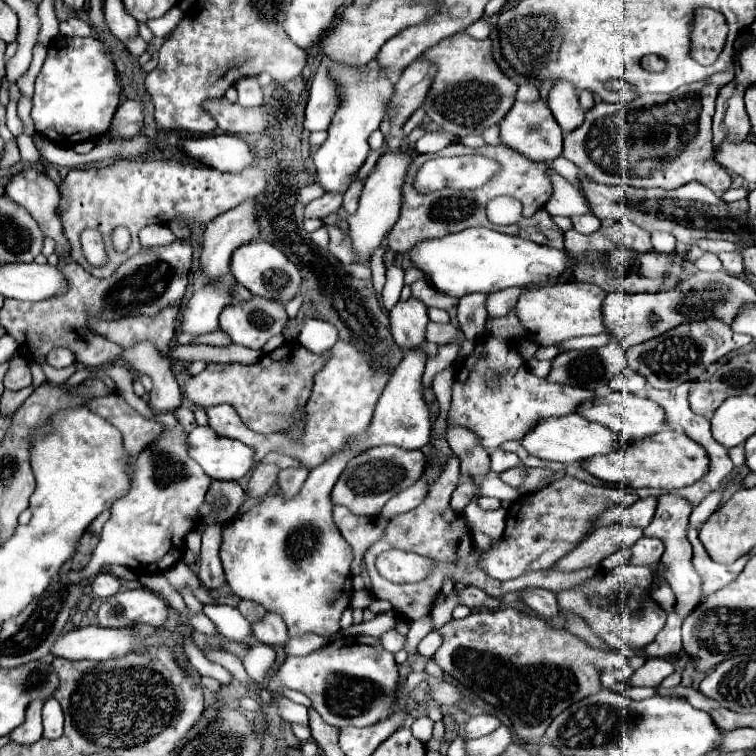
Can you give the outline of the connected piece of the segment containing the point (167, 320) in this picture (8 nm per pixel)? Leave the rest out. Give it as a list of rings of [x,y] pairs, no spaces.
[[[179,305],[165,307],[159,315],[127,317],[119,321],[91,321],[93,333],[117,343],[121,349],[129,349],[141,341],[151,341],[161,351],[169,349],[169,341],[175,333],[175,317]]]

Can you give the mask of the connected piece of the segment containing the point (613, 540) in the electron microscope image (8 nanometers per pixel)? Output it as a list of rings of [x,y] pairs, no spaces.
[[[627,525],[597,529],[591,535],[587,535],[583,541],[579,541],[579,545],[573,551],[561,557],[559,563],[553,565],[553,569],[575,571],[581,567],[599,565],[605,557],[617,553],[619,549],[631,547],[639,537],[643,537],[643,531],[637,527],[627,527]]]

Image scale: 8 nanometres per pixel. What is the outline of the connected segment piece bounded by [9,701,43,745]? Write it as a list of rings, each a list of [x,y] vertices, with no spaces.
[[[35,701],[35,703],[29,705],[27,715],[25,715],[25,723],[23,723],[21,727],[17,727],[17,729],[9,735],[11,741],[21,743],[21,745],[31,745],[31,743],[37,743],[37,741],[43,737],[41,707],[43,707],[41,701]]]

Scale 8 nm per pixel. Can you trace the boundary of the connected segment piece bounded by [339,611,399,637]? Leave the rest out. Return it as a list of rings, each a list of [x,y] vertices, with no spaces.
[[[387,611],[387,613],[375,615],[375,619],[371,619],[371,621],[365,621],[365,623],[361,623],[361,625],[351,625],[349,629],[343,629],[343,631],[339,631],[339,633],[341,633],[341,635],[361,635],[361,633],[365,633],[365,635],[381,637],[383,633],[395,629],[397,621],[399,621],[399,619],[397,619],[397,613],[395,613],[395,611]]]

